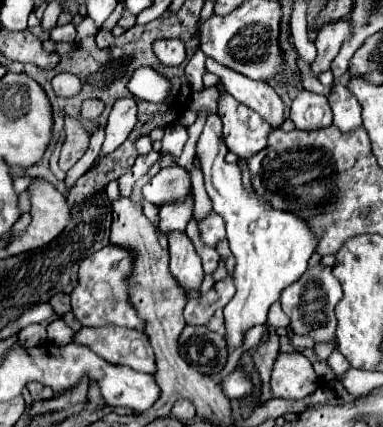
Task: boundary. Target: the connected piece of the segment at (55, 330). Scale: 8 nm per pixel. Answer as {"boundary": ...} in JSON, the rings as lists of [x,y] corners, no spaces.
{"boundary":[[[57,317],[55,321],[51,321],[51,323],[47,325],[47,339],[49,339],[51,343],[55,343],[55,345],[67,345],[67,343],[71,343],[71,339],[73,339],[73,331]]]}

